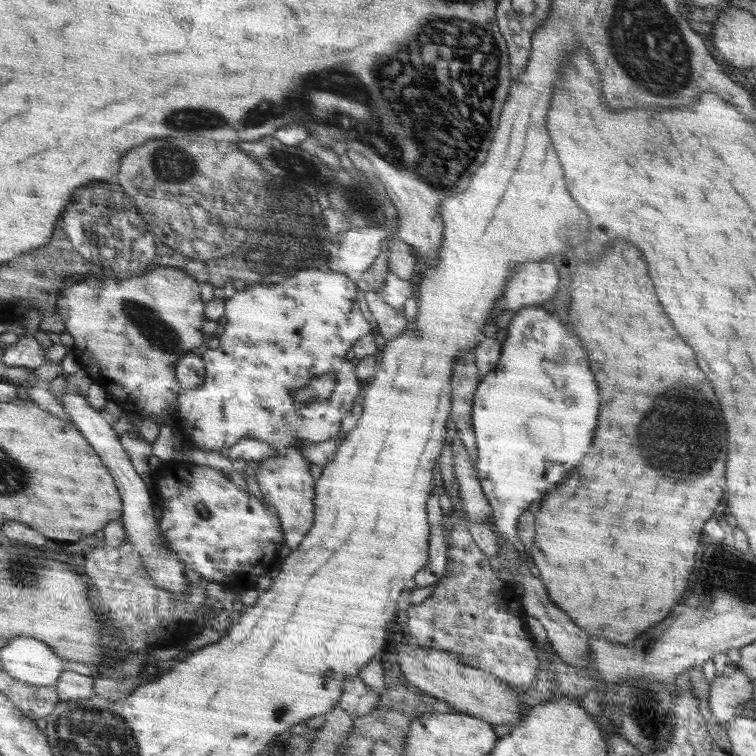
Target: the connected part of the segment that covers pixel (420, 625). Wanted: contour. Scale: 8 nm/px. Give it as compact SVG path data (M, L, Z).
M443 446L439 460L440 474L442 474L442 486L444 494L448 495L454 508L454 513L460 513L460 523L452 524L449 534L449 571L446 577L438 581L429 598L421 604L411 605L407 610L408 622L405 626L407 637L427 650L439 650L450 653L454 658L471 667L482 669L494 674L507 682L518 691L530 688L537 677L539 667L538 646L539 642L535 634L531 632L530 622L526 610L522 607L523 594L518 585L509 579L508 573L499 565L495 565L487 554L484 554L470 535L468 521L465 518L461 498L461 483L458 482L457 474L454 472L454 456L451 446Z

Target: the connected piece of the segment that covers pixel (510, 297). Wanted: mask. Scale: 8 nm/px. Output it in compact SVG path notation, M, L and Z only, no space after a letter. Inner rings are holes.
M527 262L518 265L517 272L505 284L504 294L499 298L494 312L519 311L550 300L556 294L560 280L552 262Z

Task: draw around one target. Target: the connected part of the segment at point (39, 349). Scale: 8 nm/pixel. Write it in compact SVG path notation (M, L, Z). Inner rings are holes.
M25 334L16 343L5 347L3 361L7 367L24 366L30 371L46 366L46 351L47 342L43 337Z

